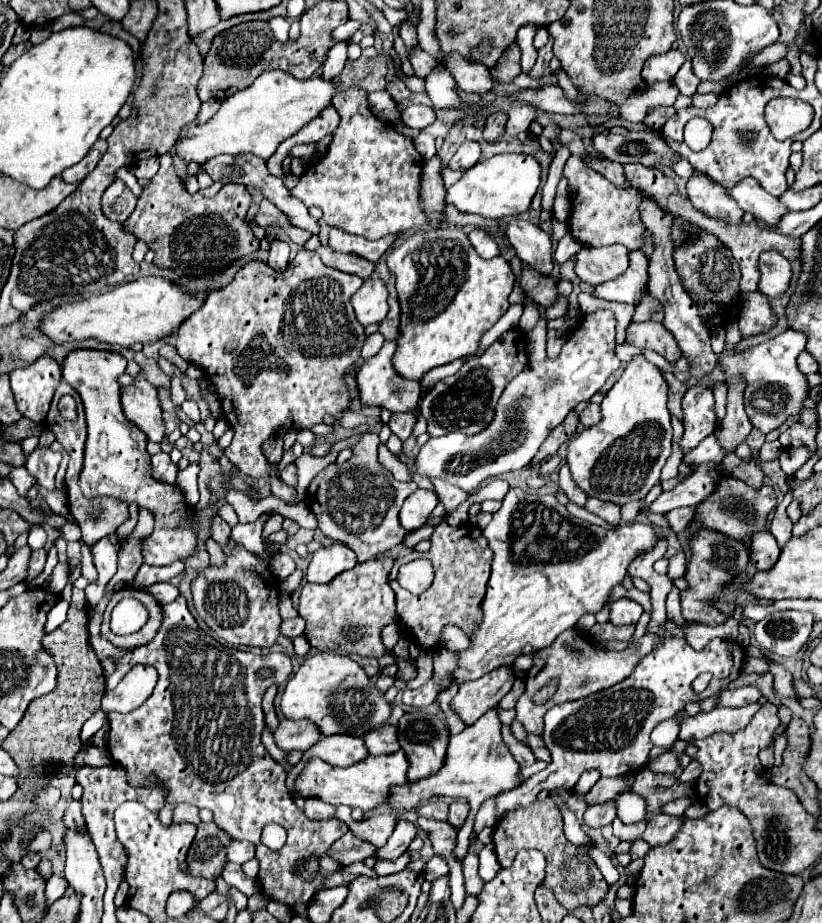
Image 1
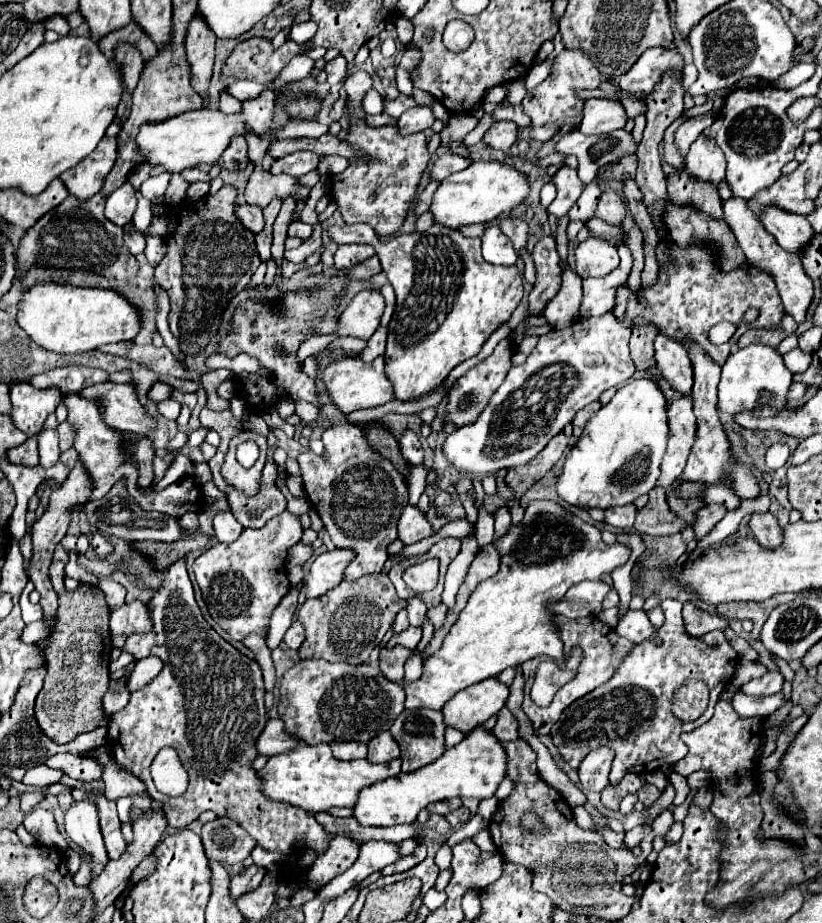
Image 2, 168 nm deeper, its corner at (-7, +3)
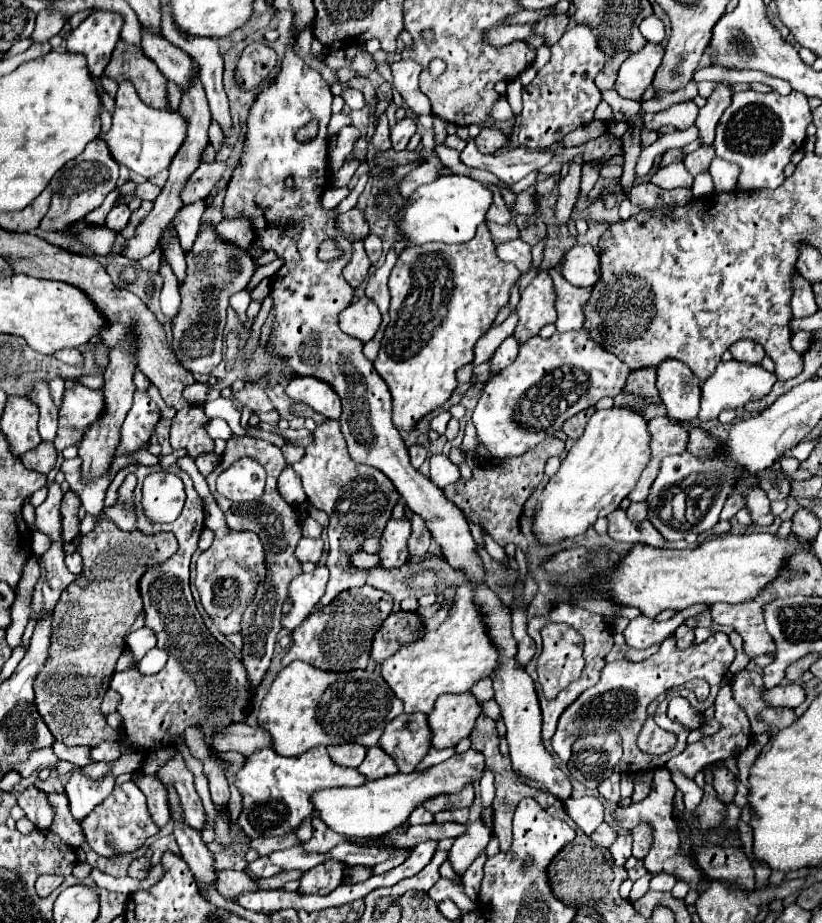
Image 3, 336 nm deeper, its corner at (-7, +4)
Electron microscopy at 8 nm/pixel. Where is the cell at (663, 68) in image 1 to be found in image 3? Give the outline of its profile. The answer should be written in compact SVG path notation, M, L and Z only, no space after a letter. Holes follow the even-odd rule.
M647 42L639 53L629 55L617 75L615 91L621 97L639 101L647 87L651 87L653 73L661 65L664 56L664 48L660 44Z

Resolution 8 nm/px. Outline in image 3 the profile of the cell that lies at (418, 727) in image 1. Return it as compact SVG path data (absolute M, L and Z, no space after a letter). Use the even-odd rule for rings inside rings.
M401 713L387 723L379 745L395 759L401 773L413 773L431 749L431 727L423 713Z

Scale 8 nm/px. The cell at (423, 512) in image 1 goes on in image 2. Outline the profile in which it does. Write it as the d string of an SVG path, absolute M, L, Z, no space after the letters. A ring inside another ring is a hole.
M407 506L403 510L397 530L399 530L399 540L405 546L431 536L431 526L427 522L427 516L423 516L415 506Z

